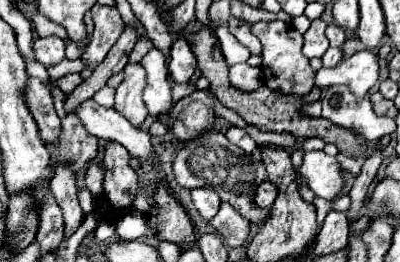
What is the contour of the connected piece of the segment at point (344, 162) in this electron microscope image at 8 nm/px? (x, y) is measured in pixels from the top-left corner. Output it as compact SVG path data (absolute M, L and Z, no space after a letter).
M337 153L337 160L340 163L341 169L349 171L353 176L359 175L361 167L365 161L364 158L355 159L343 155L343 153Z

